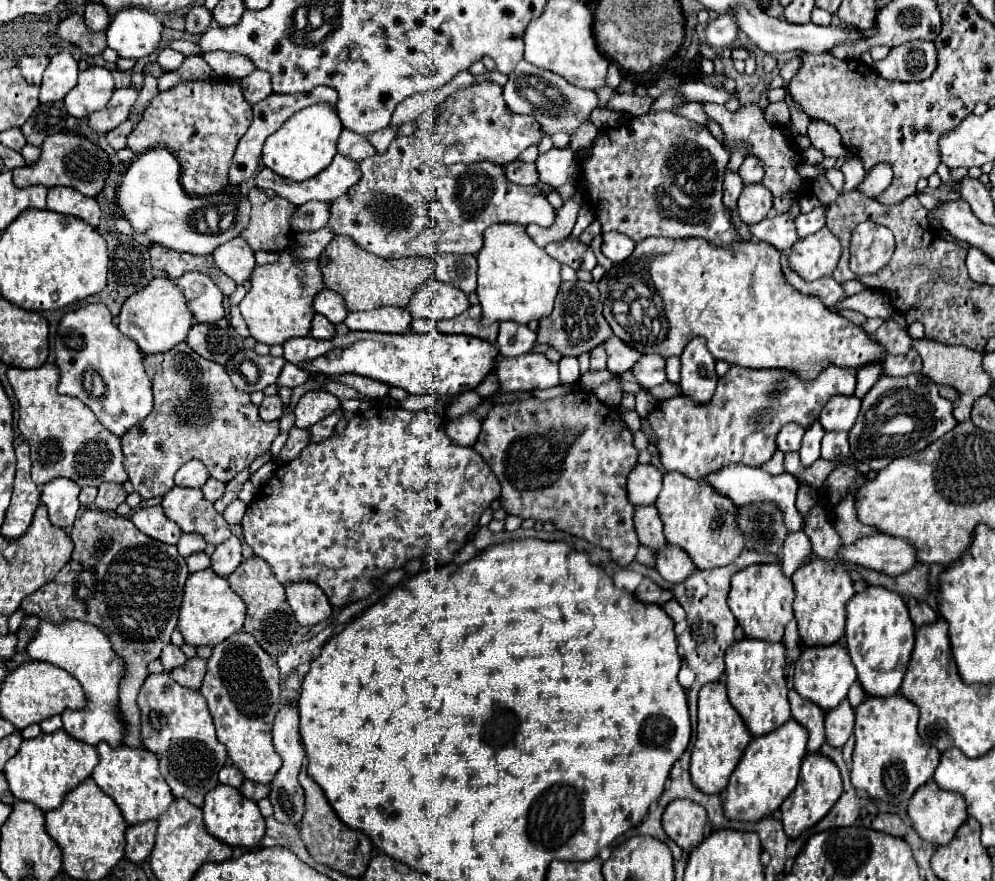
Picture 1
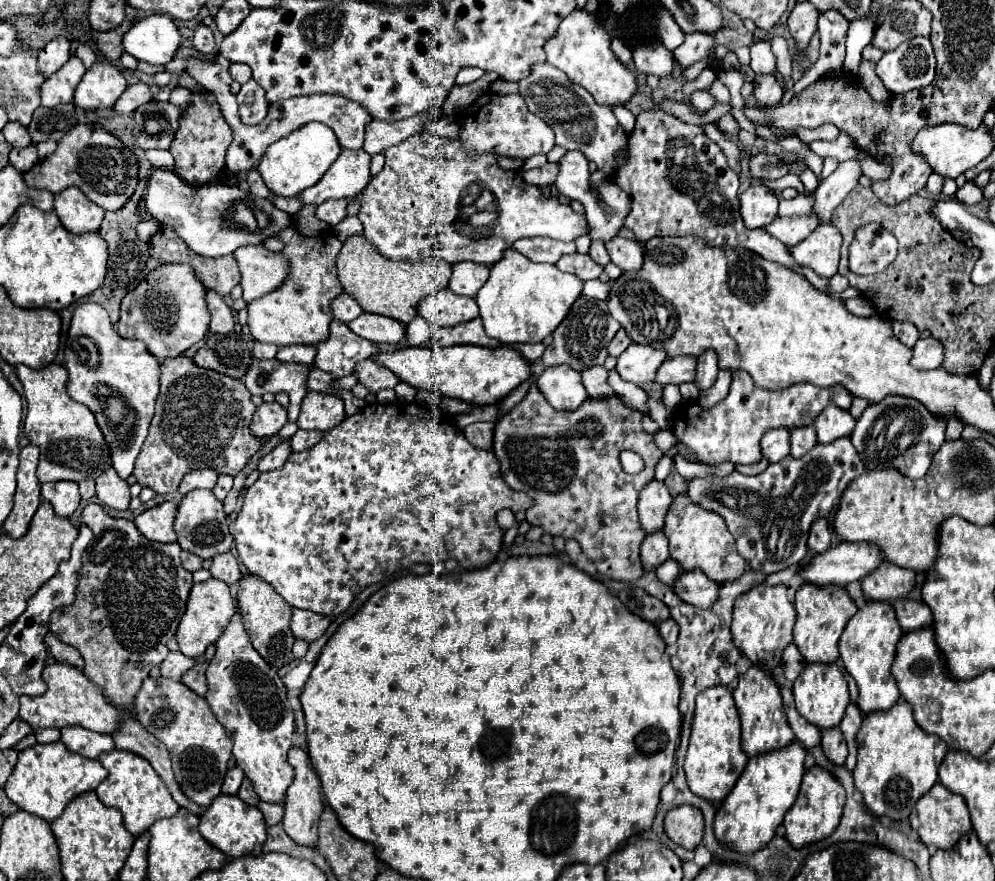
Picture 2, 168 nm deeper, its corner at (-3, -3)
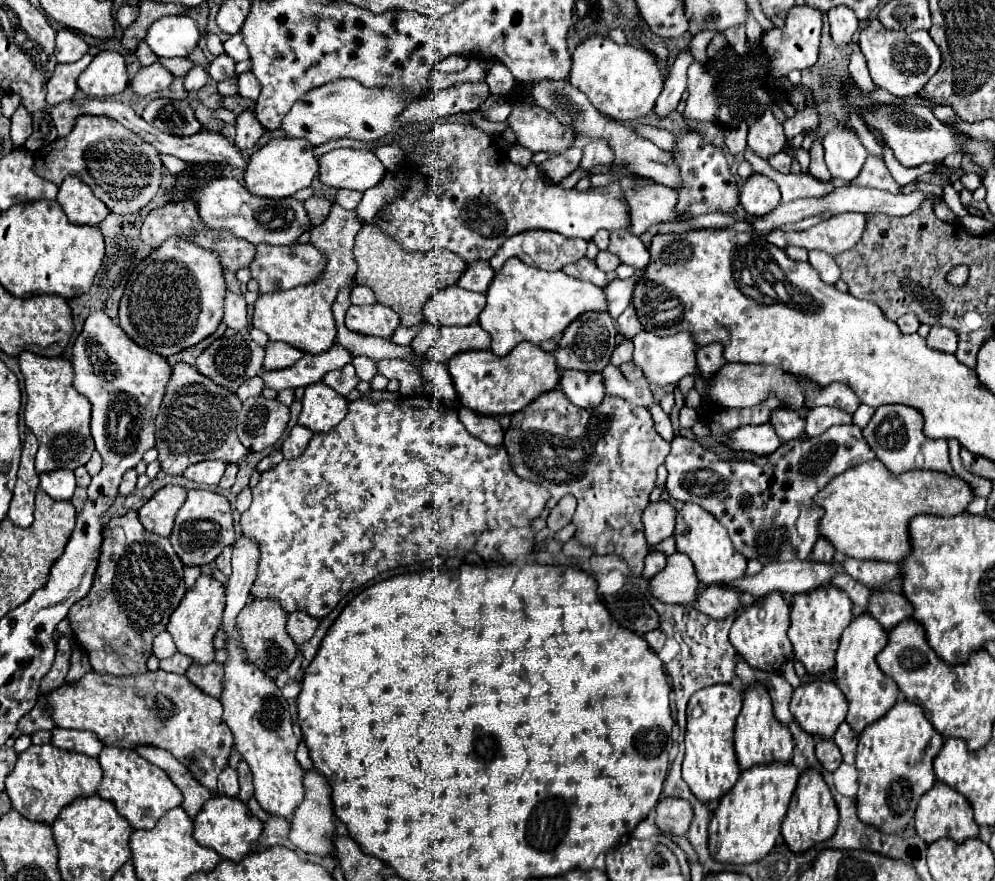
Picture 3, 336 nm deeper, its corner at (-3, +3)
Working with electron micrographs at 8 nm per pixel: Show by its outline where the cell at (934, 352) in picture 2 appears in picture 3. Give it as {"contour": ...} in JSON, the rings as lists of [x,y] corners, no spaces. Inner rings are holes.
{"contour":[[[932,327],[928,337],[926,337],[926,345],[936,349],[936,351],[944,351],[944,353],[954,353],[958,347],[958,339],[956,333],[952,333],[952,329],[946,327]]]}

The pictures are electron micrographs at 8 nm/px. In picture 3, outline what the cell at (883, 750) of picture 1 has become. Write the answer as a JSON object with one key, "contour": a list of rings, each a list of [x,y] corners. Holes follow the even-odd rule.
{"contour":[[[900,699],[882,719],[868,725],[858,743],[858,817],[878,827],[882,833],[898,833],[914,817],[920,797],[934,785],[934,757],[944,745],[944,737],[936,733],[920,705]]]}

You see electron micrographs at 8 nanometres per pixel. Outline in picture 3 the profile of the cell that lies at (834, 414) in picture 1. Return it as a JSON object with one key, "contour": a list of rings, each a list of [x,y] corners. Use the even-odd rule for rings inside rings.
{"contour":[[[814,407],[806,413],[806,433],[816,437],[830,429],[832,425],[848,425],[852,423],[852,415],[834,407]]]}

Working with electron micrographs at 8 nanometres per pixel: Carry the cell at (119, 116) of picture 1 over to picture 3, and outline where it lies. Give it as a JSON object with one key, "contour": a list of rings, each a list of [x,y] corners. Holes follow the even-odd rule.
{"contour":[[[154,63],[150,67],[140,67],[136,77],[130,83],[130,89],[138,97],[146,97],[150,93],[162,91],[172,83],[172,73],[164,69],[160,63]]]}

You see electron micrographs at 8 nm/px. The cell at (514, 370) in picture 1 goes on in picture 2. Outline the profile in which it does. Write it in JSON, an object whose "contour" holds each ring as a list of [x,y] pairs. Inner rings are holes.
{"contour":[[[548,367],[538,377],[538,387],[544,393],[546,401],[558,411],[574,411],[588,399],[588,393],[582,385],[582,375],[570,367]]]}

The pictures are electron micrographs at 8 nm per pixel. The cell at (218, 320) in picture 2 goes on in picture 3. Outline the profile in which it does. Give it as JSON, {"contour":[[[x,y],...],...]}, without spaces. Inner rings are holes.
{"contour":[[[226,293],[224,299],[224,319],[222,319],[228,327],[232,329],[244,329],[248,325],[246,319],[246,301],[242,295],[238,293]]]}

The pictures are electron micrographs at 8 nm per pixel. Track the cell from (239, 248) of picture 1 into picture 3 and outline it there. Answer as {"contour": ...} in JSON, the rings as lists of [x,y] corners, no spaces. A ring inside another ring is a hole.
{"contour":[[[294,243],[294,245],[256,245],[256,255],[254,261],[250,263],[250,277],[258,281],[260,293],[274,293],[274,291],[284,291],[292,289],[304,283],[310,283],[316,279],[316,275],[324,269],[324,257],[316,247],[310,243]]]}

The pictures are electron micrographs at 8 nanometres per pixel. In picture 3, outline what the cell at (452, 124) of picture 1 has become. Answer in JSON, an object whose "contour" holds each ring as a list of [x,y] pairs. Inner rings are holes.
{"contour":[[[514,101],[512,113],[506,119],[510,131],[516,135],[516,143],[532,153],[548,151],[562,153],[572,143],[572,129],[564,127],[552,113],[526,101]]]}

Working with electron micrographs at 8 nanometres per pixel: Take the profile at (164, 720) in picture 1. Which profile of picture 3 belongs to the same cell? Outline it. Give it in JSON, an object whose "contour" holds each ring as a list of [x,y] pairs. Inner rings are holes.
{"contour":[[[148,671],[136,677],[86,673],[82,679],[40,693],[52,709],[52,719],[64,729],[84,729],[100,737],[104,745],[132,749],[134,745],[156,745],[168,749],[206,789],[216,793],[216,779],[232,751],[234,735],[222,723],[222,703],[204,695],[184,675]]]}

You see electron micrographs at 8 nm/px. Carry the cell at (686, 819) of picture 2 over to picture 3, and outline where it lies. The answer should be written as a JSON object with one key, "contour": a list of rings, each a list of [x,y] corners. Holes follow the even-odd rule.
{"contour":[[[666,797],[656,807],[656,825],[664,833],[672,835],[686,835],[694,819],[694,809],[688,801]]]}

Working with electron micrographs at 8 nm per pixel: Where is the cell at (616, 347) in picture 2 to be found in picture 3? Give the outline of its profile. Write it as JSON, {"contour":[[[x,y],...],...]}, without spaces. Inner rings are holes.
{"contour":[[[628,307],[620,317],[618,317],[618,325],[620,325],[620,333],[624,335],[624,339],[632,339],[642,331],[642,325],[636,317],[636,311],[632,307]]]}

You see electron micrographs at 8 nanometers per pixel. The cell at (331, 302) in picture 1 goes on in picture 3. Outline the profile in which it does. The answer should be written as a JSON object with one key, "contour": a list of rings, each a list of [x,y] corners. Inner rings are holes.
{"contour":[[[354,285],[352,291],[350,291],[350,301],[352,301],[352,305],[372,305],[376,299],[374,299],[374,293],[368,287]]]}

